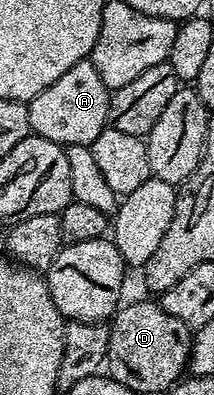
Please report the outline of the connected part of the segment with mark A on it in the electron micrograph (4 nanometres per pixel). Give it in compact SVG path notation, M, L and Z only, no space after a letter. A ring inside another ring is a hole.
M92 59L75 62L63 78L55 78L47 90L43 90L35 99L28 101L29 126L34 136L42 136L51 142L68 146L70 144L92 145L95 138L109 123L110 88L99 78Z

